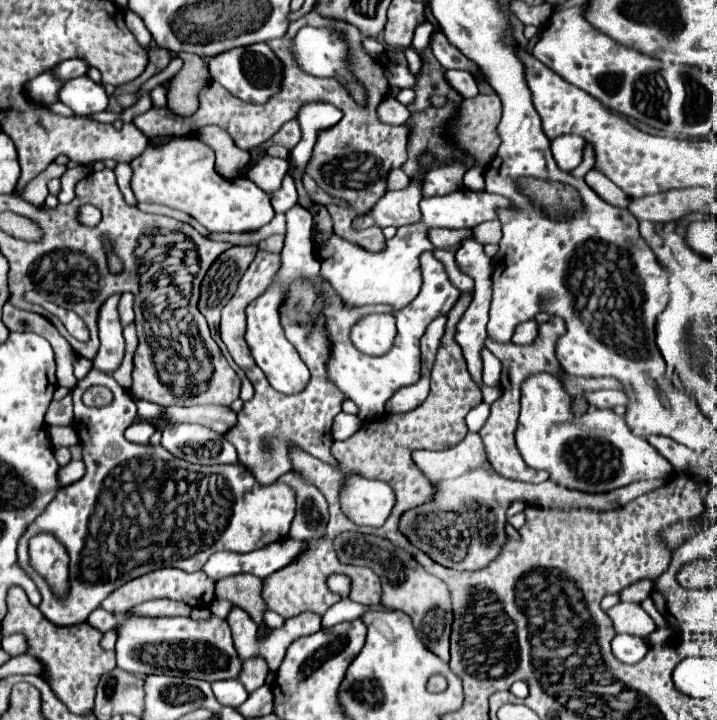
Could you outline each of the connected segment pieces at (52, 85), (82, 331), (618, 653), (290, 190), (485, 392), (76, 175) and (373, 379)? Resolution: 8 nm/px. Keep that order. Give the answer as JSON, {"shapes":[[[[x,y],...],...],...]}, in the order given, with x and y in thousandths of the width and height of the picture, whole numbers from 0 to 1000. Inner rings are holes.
{"shapes":[[[[61,100],[53,108],[47,108],[45,114],[39,114],[36,125],[47,142],[70,147],[78,142],[78,128],[84,128],[84,117],[89,117],[84,108],[78,108],[70,100]]],[[[64,417],[59,419],[59,425],[61,425],[67,433],[73,433],[75,439],[81,439],[81,442],[84,442],[84,447],[95,456],[95,461],[98,461],[106,472],[120,475],[120,472],[126,469],[120,450],[117,450],[117,447],[114,447],[103,433],[92,431],[92,428],[86,428],[86,425],[78,425],[78,422],[73,422],[73,419],[64,419]]],[[[862,881],[856,889],[854,889],[854,906],[862,917],[873,919],[873,922],[887,922],[904,908],[904,894],[900,889],[887,883],[879,883],[879,881]]],[[[404,244],[396,247],[396,256],[388,267],[382,267],[377,272],[379,278],[379,289],[385,294],[402,294],[413,281],[416,281],[416,269],[413,269],[413,258],[410,258],[410,250]]],[[[674,535],[671,538],[671,544],[674,558],[685,563],[700,549],[702,543],[697,535],[689,538]]],[[[103,231],[103,233],[95,233],[89,242],[86,242],[86,267],[81,269],[81,279],[84,283],[95,283],[100,281],[103,275],[103,258],[109,256],[112,247],[123,244],[128,233],[126,231]]],[[[591,350],[586,356],[586,364],[591,369],[586,408],[561,431],[550,431],[544,425],[530,422],[530,425],[502,428],[505,439],[483,439],[483,428],[477,428],[477,419],[469,411],[469,406],[463,403],[463,397],[457,392],[449,394],[449,400],[452,400],[452,439],[455,439],[455,453],[457,453],[460,475],[463,475],[463,492],[457,500],[457,522],[488,556],[497,558],[497,564],[502,567],[502,575],[499,575],[502,583],[519,583],[524,578],[533,578],[538,556],[555,539],[583,531],[583,525],[586,525],[586,469],[594,461],[597,450],[608,439],[625,439],[630,425],[642,414],[642,403],[636,397],[630,397],[630,392],[625,389],[625,381],[619,375],[619,367],[614,361],[608,361],[603,350]],[[519,433],[522,436],[530,436],[530,433],[552,436],[555,464],[552,464],[547,486],[541,486],[536,494],[508,494],[488,472],[491,450],[497,450],[497,444],[502,444]]]]}

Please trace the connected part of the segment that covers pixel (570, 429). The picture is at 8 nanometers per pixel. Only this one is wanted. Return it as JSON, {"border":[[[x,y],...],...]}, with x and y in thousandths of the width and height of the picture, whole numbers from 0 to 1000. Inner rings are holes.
{"border":[[[745,519],[739,528],[728,536],[728,572],[722,581],[720,594],[720,622],[728,633],[728,639],[748,653],[762,653],[767,658],[767,667],[798,681],[820,683],[820,686],[837,686],[837,683],[854,683],[859,678],[876,675],[890,667],[907,667],[907,664],[934,664],[940,658],[940,647],[921,633],[898,608],[884,606],[873,594],[873,583],[854,569],[837,569],[823,564],[815,578],[803,578],[798,572],[798,556],[787,544],[778,525],[764,519]]]}

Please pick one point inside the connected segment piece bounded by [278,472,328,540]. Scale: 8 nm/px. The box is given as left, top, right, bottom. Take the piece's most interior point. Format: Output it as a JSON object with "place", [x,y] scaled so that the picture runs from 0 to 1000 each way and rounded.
{"place":[434,719]}

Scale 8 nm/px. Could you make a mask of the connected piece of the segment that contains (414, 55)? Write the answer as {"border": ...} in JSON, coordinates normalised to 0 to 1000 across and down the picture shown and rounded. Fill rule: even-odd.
{"border":[[[566,67],[566,83],[569,83],[572,100],[575,100],[575,103],[586,103],[586,97],[589,97],[589,83],[586,83],[586,75],[583,75],[577,67]]]}

